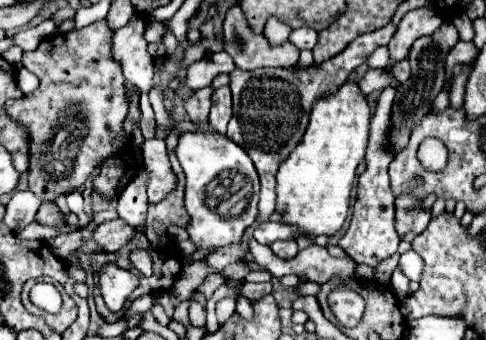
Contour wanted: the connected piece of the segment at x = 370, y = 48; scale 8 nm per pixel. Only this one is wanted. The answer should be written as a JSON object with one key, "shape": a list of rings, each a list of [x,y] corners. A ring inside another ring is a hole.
{"shape":[[[388,24],[380,30],[362,34],[360,38],[356,38],[356,42],[352,42],[340,56],[336,56],[336,60],[330,60],[322,66],[312,66],[306,70],[286,70],[286,68],[258,68],[252,72],[240,70],[236,68],[230,74],[230,88],[232,88],[232,98],[234,98],[234,116],[228,124],[228,132],[226,136],[230,140],[234,140],[238,146],[242,146],[248,156],[252,158],[258,174],[260,174],[260,182],[262,182],[262,190],[260,190],[260,216],[258,220],[244,232],[244,240],[242,244],[230,244],[220,248],[216,254],[210,254],[206,258],[206,262],[212,268],[226,268],[228,264],[236,262],[242,258],[242,246],[248,246],[248,234],[254,232],[254,228],[262,222],[268,220],[268,216],[274,212],[276,206],[276,170],[282,164],[282,160],[290,154],[290,150],[302,140],[302,134],[308,126],[308,118],[310,118],[310,110],[314,106],[316,100],[326,98],[328,94],[336,94],[336,90],[348,80],[348,74],[354,72],[360,64],[364,64],[368,60],[368,56],[378,48],[378,46],[386,46],[392,38],[392,34],[396,32],[394,24]],[[342,60],[342,68],[338,68],[336,64]]]}

